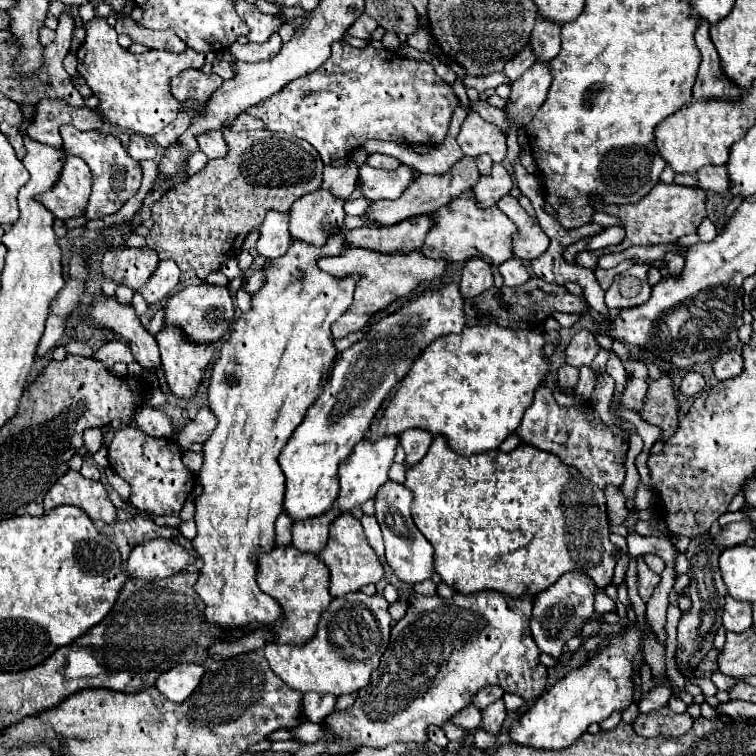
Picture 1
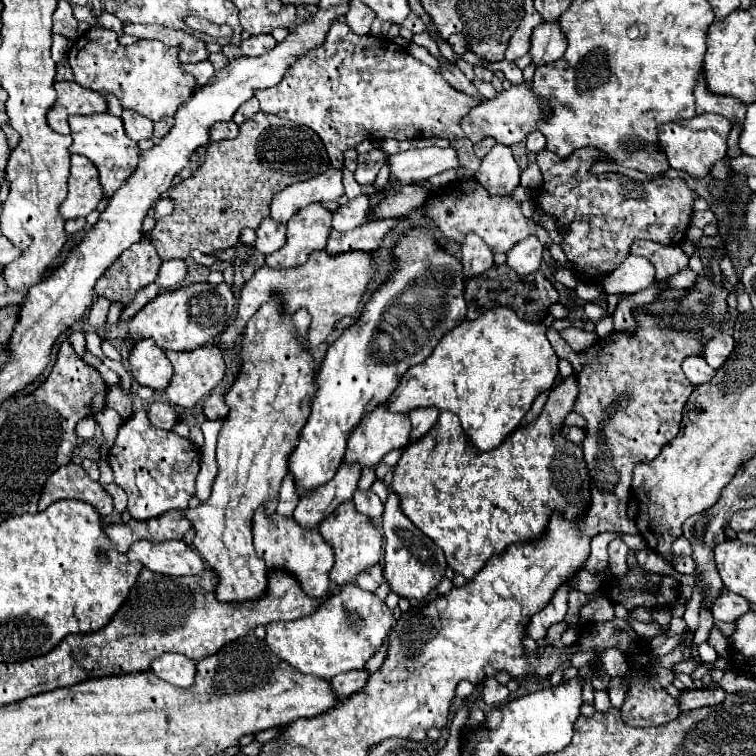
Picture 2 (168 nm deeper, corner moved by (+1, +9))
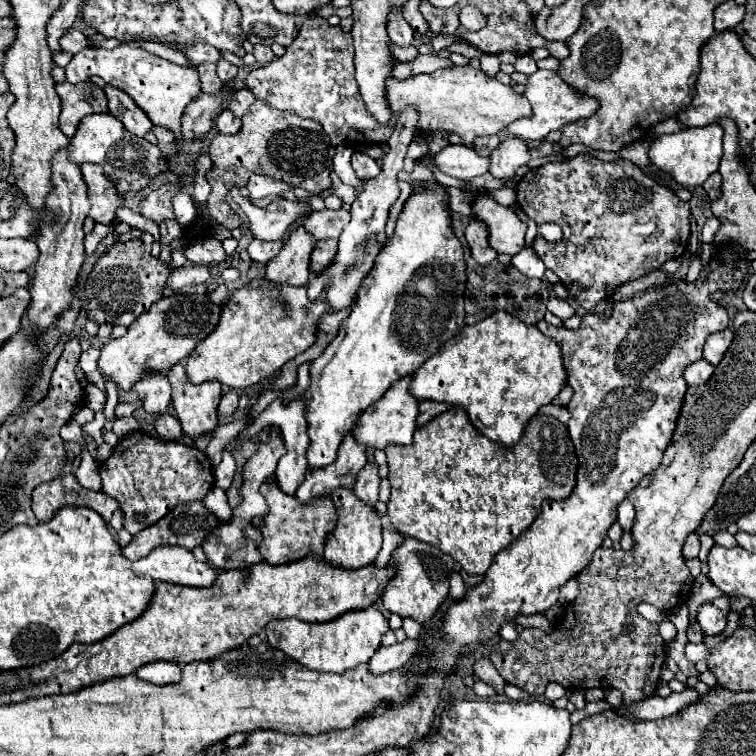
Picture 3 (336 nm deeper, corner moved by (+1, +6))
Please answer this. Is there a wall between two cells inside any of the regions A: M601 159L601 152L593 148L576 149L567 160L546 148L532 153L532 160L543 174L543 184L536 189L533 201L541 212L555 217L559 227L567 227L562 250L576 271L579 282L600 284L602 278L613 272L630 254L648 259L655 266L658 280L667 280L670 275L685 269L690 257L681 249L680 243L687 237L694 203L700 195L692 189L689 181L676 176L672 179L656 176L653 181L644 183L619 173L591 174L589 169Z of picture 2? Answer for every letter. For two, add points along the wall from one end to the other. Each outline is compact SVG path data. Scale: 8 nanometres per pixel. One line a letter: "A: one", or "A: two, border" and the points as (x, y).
A: two, border (679, 244), (663, 244), (650, 239), (637, 239), (629, 247), (630, 253)

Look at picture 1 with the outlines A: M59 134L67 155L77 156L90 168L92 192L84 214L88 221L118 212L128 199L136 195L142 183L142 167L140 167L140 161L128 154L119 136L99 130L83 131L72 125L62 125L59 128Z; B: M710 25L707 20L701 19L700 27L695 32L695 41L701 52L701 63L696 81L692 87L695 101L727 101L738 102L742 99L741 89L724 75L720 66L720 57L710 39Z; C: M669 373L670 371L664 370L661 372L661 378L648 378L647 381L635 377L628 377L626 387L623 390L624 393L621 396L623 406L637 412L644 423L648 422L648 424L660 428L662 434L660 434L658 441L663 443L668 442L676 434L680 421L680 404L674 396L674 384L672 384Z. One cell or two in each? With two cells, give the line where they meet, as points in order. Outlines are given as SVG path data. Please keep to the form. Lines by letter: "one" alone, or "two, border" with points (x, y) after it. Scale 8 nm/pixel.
A: one
B: one
C: two, border (647, 381), (647, 390), (643, 397), (642, 405), (636, 411)

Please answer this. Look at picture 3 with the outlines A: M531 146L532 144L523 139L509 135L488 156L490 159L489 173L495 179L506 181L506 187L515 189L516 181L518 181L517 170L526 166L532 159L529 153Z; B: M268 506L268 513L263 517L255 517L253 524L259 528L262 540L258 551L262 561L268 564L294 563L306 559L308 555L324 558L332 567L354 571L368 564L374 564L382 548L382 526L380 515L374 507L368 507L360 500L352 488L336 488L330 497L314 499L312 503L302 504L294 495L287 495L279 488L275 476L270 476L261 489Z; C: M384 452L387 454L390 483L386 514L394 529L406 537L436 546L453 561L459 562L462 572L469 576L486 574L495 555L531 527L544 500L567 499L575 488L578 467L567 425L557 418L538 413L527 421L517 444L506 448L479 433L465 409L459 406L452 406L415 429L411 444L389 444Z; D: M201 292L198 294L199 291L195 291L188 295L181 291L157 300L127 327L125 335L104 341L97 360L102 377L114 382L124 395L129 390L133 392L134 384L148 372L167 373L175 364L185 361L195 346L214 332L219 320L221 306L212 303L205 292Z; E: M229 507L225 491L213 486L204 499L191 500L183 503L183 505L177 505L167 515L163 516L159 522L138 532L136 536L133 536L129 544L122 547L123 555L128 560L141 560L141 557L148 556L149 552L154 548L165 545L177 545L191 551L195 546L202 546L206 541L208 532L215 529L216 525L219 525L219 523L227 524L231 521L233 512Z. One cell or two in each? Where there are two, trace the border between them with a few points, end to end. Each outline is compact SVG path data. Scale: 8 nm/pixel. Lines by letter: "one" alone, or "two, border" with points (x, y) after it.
A: one
B: two, border (330, 496), (336, 511), (336, 519), (334, 527), (325, 537), (322, 556)
C: one
D: one
E: two, border (204, 499), (203, 504), (220, 522)

